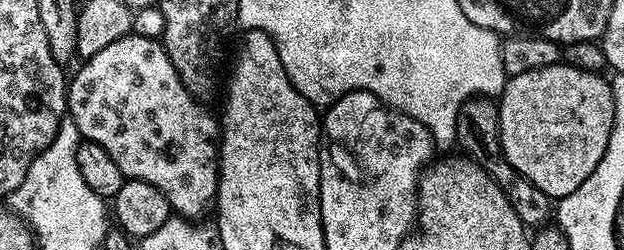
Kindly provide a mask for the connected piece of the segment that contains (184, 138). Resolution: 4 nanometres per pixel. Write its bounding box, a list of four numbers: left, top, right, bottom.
[67,33,220,217]

